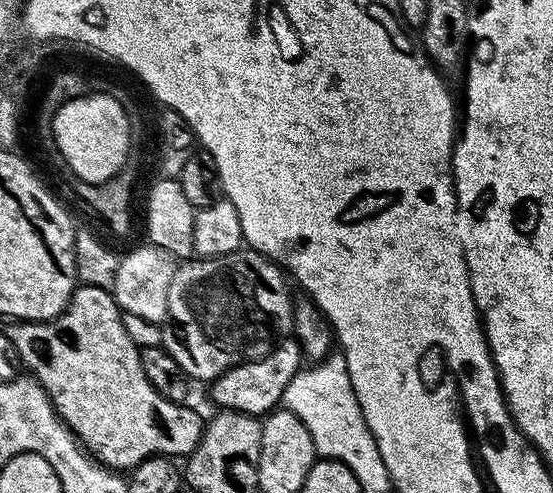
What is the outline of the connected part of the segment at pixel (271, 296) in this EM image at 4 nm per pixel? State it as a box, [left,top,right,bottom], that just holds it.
[162,249,295,381]

